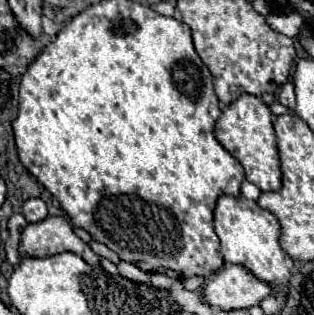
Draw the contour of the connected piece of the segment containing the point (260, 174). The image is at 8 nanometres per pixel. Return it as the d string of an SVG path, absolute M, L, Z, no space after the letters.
M245 93L235 103L231 103L217 119L215 137L243 165L247 181L257 185L261 191L281 189L281 169L279 169L277 137L273 131L273 115L259 97Z

